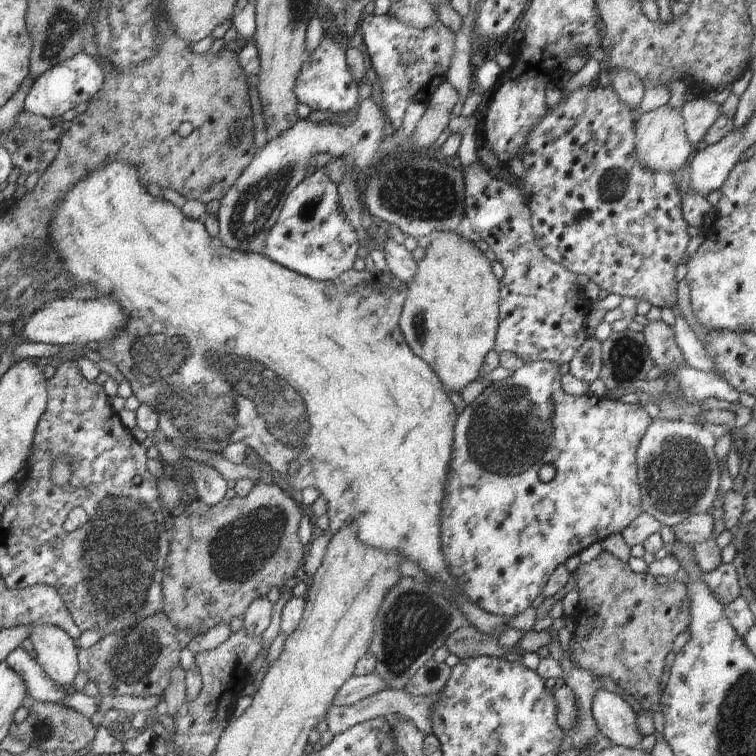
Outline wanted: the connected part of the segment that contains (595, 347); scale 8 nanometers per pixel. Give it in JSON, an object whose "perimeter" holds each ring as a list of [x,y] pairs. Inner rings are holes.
{"perimeter":[[[587,337],[569,362],[569,373],[590,385],[599,378],[601,368],[601,342],[596,337]]]}

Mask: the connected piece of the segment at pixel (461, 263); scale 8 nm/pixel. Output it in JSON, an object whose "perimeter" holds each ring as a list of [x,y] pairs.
{"perimeter":[[[454,231],[436,234],[425,249],[426,255],[417,262],[416,272],[407,284],[406,302],[398,324],[410,350],[431,366],[450,392],[460,393],[467,384],[480,378],[480,366],[494,348],[499,325],[500,281],[492,273],[491,261],[475,243]]]}

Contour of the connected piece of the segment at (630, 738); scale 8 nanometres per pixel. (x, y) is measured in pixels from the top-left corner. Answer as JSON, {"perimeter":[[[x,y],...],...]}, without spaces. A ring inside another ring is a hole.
{"perimeter":[[[602,688],[595,694],[591,707],[604,737],[616,746],[638,749],[642,736],[637,729],[637,716],[621,696]]]}

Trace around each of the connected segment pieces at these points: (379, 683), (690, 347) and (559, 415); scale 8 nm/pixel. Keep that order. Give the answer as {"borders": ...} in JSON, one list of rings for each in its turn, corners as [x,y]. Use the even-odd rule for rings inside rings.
{"borders":[[[[376,672],[364,676],[352,675],[336,693],[333,704],[339,707],[356,704],[386,689],[390,689],[389,684]]],[[[678,314],[676,325],[674,325],[674,334],[676,344],[680,347],[685,362],[692,368],[699,371],[714,373],[715,364],[707,355],[704,345],[699,338],[699,332],[692,330],[682,314]]],[[[532,361],[518,366],[505,379],[489,383],[473,402],[467,404],[462,413],[457,415],[454,427],[454,444],[452,444],[452,458],[448,470],[448,484],[444,486],[444,502],[442,502],[442,518],[440,518],[440,542],[443,559],[447,561],[449,573],[459,583],[459,590],[486,612],[498,616],[515,617],[532,606],[532,602],[543,594],[544,587],[550,575],[558,566],[564,564],[571,556],[580,554],[595,542],[602,542],[605,538],[622,532],[630,522],[640,513],[641,488],[637,475],[636,451],[645,430],[651,423],[646,409],[639,403],[622,403],[620,399],[608,396],[595,397],[588,394],[582,396],[569,395],[560,387],[560,365],[552,361]],[[549,462],[556,467],[554,478],[545,483],[538,479],[538,470]]]]}

